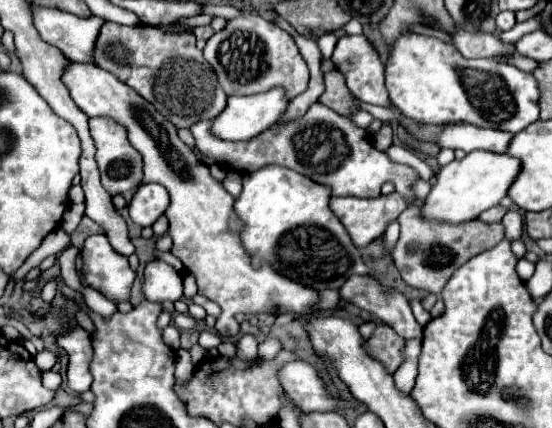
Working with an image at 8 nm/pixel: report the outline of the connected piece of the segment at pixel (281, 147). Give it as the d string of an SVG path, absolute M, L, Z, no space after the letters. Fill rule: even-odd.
M316 102L304 116L298 116L288 122L278 122L246 142L226 142L212 134L212 120L196 122L192 128L196 148L212 158L216 164L226 170L236 172L254 172L268 164L280 164L290 170L296 170L318 184L330 186L332 196L358 196L358 198L376 198L380 188L386 182L392 182L398 194L408 202L416 198L412 186L420 180L418 172L406 164L396 164L388 158L386 152L380 152L372 144L368 130L358 128L350 118L336 114L328 106Z

